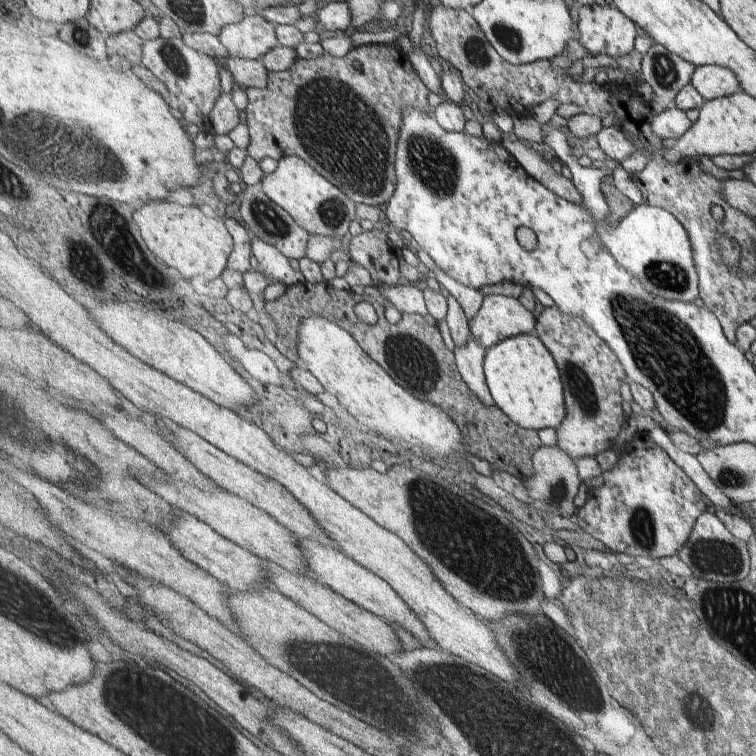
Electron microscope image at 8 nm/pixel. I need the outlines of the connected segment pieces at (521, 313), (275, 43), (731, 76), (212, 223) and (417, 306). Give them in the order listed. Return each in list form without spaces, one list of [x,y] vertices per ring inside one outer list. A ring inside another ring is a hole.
[[[493,295],[484,297],[481,310],[469,321],[469,326],[470,334],[490,349],[512,336],[533,332],[536,322],[537,318],[520,299]]]
[[[247,13],[243,22],[228,25],[219,34],[219,40],[229,48],[231,57],[263,60],[280,45],[276,25],[261,13]]]
[[[701,65],[693,74],[691,84],[706,101],[731,96],[742,91],[736,72],[719,65]]]
[[[153,201],[135,216],[145,242],[153,255],[171,268],[176,268],[185,278],[201,276],[205,280],[219,279],[228,268],[235,240],[223,219],[209,213],[201,206],[182,206],[181,203]]]
[[[412,283],[383,288],[383,293],[401,313],[413,313],[423,316],[430,314],[424,291],[419,290]]]

